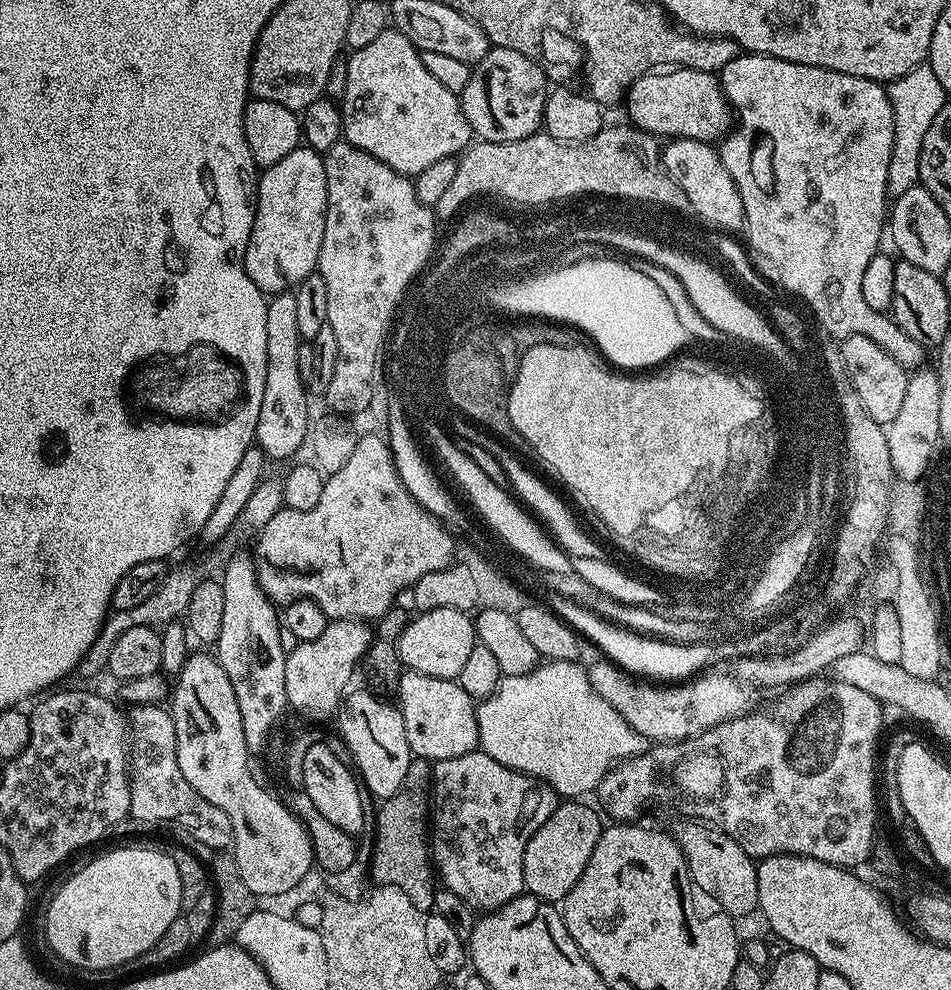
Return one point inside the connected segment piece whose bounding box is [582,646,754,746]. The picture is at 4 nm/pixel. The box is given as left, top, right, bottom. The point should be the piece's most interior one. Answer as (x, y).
(668, 712)

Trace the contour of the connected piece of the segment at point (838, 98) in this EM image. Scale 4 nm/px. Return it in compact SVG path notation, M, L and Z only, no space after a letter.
M738 54L725 68L718 73L720 89L724 91L729 105L734 109L734 130L719 141L718 151L722 166L730 174L744 207L744 227L742 236L748 239L746 249L751 257L756 271L767 276L776 276L777 282L785 293L793 292L801 296L803 303L809 309L814 302L842 302L848 306L854 298L856 314L868 312L862 310L866 306L862 298L862 274L870 258L881 251L880 235L886 232L886 217L890 212L890 197L888 194L888 167L894 150L894 110L890 106L888 89L881 81L858 78L854 74L838 74L834 70L826 70L818 66L806 66L798 62L786 62L782 58L761 56L759 54Z

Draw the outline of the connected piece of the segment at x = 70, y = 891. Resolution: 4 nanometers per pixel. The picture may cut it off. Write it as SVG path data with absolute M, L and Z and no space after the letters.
M116 848L113 852L104 852L101 856L96 856L85 868L80 868L56 893L52 896L52 901L48 904L48 913L44 916L44 936L48 939L48 944L52 947L52 952L60 960L65 960L68 964L73 964L76 968L89 968L92 972L100 972L103 968L120 968L123 964L131 965L146 950L150 950L170 930L174 918L182 915L180 903L182 902L182 878L178 874L178 866L168 857L167 851L159 852L156 848Z

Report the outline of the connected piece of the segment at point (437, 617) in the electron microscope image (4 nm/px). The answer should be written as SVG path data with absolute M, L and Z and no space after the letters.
M443 608L413 615L406 630L402 630L396 649L401 665L407 671L456 680L466 663L466 658L470 658L470 650L474 650L477 643L473 617L466 612Z

